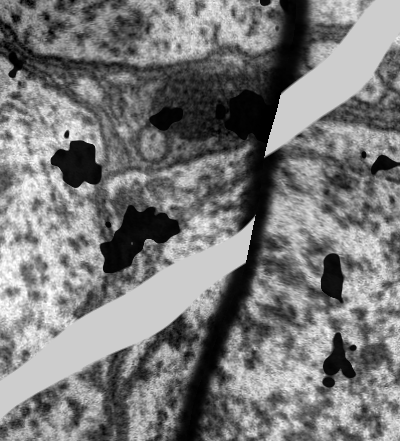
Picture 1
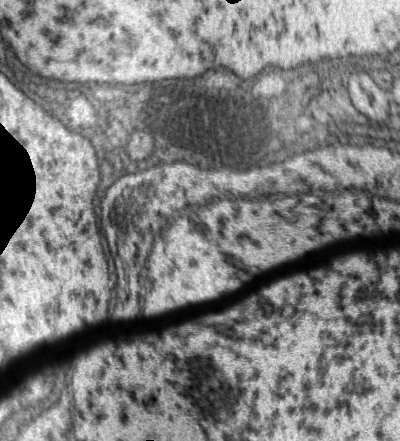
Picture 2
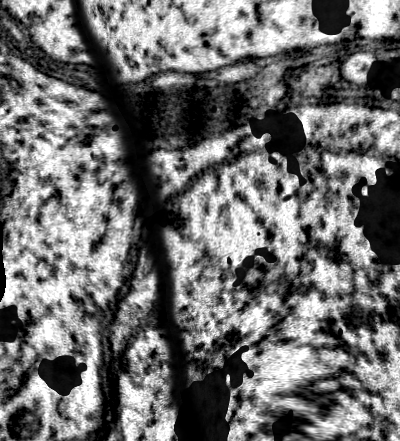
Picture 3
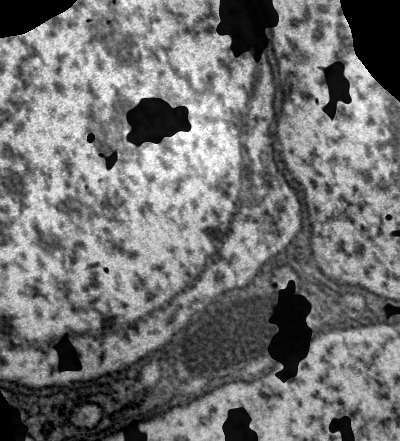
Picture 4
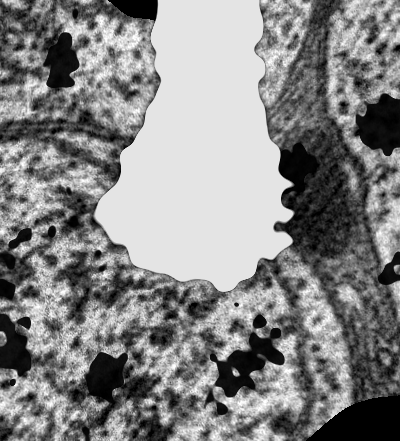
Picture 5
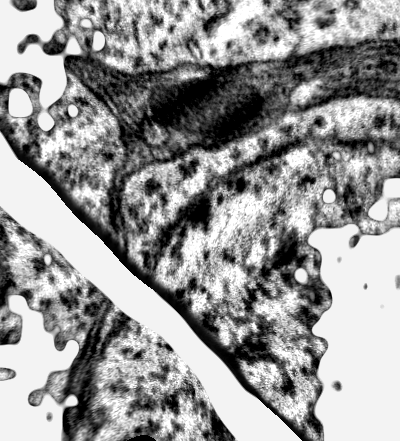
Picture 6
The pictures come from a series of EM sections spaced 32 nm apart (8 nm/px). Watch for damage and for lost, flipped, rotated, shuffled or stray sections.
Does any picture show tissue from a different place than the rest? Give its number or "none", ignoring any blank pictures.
none

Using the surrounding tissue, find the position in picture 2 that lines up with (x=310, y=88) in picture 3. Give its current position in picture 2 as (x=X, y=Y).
(x=331, y=118)

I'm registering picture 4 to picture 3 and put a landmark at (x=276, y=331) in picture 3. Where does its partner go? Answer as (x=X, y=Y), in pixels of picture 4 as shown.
(x=68, y=160)

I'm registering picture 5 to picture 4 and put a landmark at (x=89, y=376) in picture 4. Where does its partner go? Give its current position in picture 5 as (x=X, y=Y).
(x=345, y=353)

